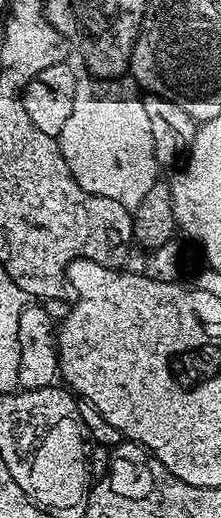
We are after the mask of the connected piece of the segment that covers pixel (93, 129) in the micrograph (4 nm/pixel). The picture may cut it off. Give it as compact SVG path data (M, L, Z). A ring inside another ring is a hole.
M82 79L75 90L77 105L71 109L71 118L67 126L63 126L59 137L61 153L83 190L99 194L103 198L112 198L124 208L134 210L143 201L147 190L159 180L158 172L161 171L161 165L155 158L147 114L143 114L143 98L132 79L88 79Z

